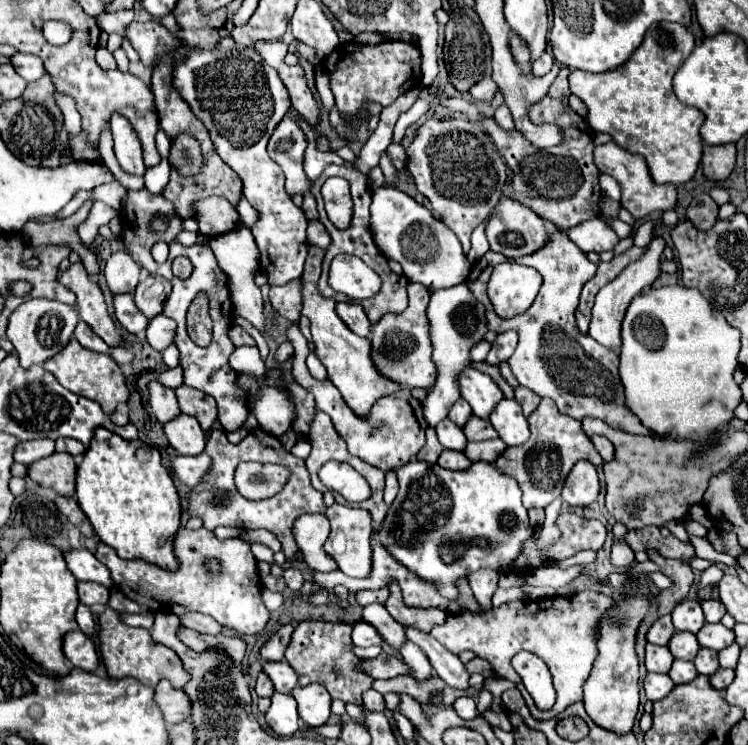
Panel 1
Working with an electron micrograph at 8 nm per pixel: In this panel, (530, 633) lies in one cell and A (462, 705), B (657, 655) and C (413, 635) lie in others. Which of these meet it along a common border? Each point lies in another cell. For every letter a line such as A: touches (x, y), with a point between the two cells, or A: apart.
A: apart
B: apart
C: touches (442, 645)

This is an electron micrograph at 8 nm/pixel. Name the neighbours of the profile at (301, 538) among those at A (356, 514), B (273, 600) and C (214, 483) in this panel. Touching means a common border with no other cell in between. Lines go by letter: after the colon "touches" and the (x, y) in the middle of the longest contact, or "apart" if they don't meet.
A: touches (327, 540)
B: apart
C: touches (293, 524)

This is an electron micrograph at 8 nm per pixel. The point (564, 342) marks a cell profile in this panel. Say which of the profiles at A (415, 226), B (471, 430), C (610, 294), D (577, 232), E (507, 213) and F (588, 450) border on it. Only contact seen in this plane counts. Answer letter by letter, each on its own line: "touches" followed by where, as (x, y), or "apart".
A: touches (469, 274)
B: apart
C: touches (601, 344)
D: touches (575, 244)
E: touches (537, 249)
F: touches (560, 409)

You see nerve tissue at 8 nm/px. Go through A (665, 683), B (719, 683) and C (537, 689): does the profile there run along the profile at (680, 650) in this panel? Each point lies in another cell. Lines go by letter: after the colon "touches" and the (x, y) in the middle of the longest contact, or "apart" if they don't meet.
A: apart
B: apart
C: apart

